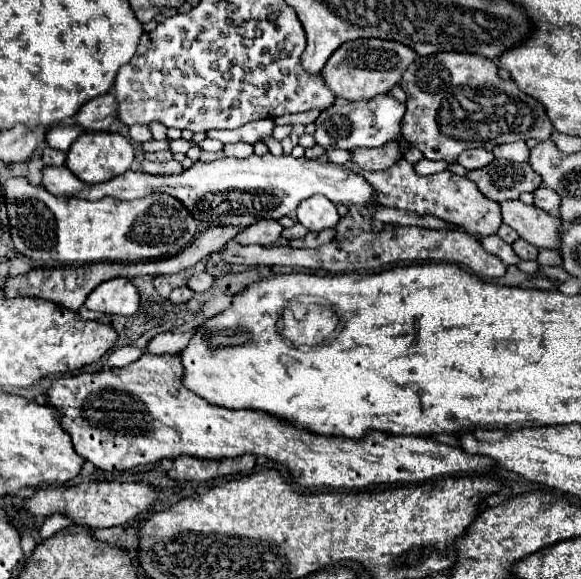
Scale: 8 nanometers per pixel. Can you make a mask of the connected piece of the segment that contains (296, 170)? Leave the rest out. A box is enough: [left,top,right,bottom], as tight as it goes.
[43,152,377,228]

